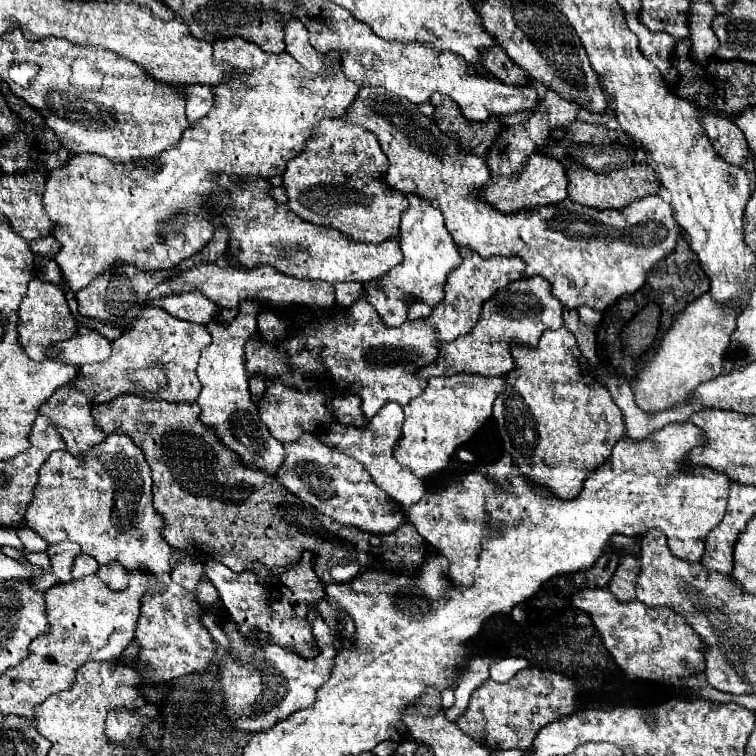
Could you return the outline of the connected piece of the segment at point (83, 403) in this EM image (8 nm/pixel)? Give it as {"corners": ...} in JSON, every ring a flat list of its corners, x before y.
{"corners":[[75,381,59,387,51,399,39,407,39,415,45,415,51,421,51,425,63,435,67,451,77,457,91,445,105,439,105,435,93,423,91,403,75,387]]}

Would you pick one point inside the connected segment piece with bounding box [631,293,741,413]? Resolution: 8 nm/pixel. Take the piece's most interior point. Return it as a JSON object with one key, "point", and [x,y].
{"point":[691,352]}

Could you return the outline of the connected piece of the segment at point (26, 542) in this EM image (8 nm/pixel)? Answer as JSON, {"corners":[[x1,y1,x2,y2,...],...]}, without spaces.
{"corners":[[23,527,23,529,17,529,17,535,19,539,23,541,23,547,27,551,47,551,49,543,43,541,31,527]]}

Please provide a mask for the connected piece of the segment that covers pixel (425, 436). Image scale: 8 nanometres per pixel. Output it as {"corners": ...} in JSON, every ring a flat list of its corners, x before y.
{"corners":[[451,375,451,377,431,377,423,395,411,399,403,407,405,421,401,429,401,439,393,451,395,461,409,467,419,479,429,479,439,475,453,451,469,441,491,417,493,401,503,391,503,377,483,377,483,375]]}

